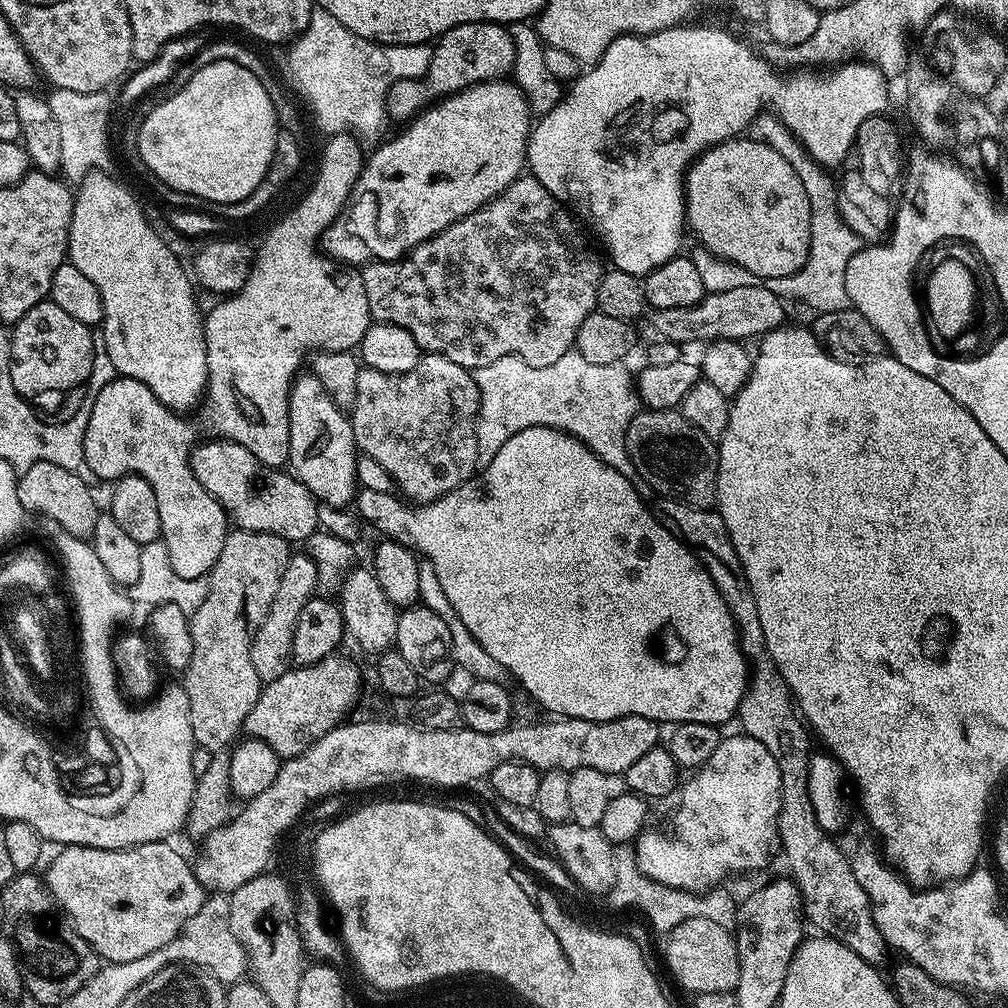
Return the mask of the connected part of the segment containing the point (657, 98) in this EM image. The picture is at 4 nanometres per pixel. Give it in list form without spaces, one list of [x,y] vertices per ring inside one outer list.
[[[700,24],[697,28],[681,26],[679,28],[667,28],[661,32],[652,32],[649,36],[619,36],[610,46],[606,46],[606,54],[587,69],[588,72],[576,76],[567,85],[566,91],[560,100],[546,115],[535,121],[532,134],[528,138],[528,154],[526,157],[527,167],[531,175],[536,177],[554,198],[559,200],[565,208],[571,210],[585,225],[589,224],[600,235],[602,243],[608,247],[612,255],[612,268],[622,270],[626,274],[634,274],[645,277],[653,272],[658,266],[662,266],[667,260],[672,259],[681,251],[680,235],[686,232],[686,217],[684,215],[684,190],[682,181],[686,175],[686,169],[697,156],[712,148],[715,144],[721,144],[724,140],[731,140],[737,134],[749,127],[752,121],[770,106],[771,111],[780,117],[788,131],[800,141],[808,155],[821,166],[828,166],[831,160],[840,160],[844,151],[857,143],[856,134],[862,126],[864,119],[887,113],[888,110],[888,84],[883,72],[871,62],[844,62],[833,67],[828,77],[824,77],[820,70],[796,70],[792,77],[776,76],[777,69],[763,55],[760,56],[744,40],[739,40],[732,32],[724,28],[711,28],[708,24]]]

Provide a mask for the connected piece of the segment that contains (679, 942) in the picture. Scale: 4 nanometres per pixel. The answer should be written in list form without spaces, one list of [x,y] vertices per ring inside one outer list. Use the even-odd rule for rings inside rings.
[[[689,918],[686,922],[674,926],[672,932],[667,933],[664,944],[664,960],[668,963],[668,972],[685,988],[686,991],[692,992],[691,994],[718,994],[719,992],[732,992],[738,982],[738,950],[736,949],[736,937],[729,929],[718,926],[718,922],[710,922],[710,918]]]

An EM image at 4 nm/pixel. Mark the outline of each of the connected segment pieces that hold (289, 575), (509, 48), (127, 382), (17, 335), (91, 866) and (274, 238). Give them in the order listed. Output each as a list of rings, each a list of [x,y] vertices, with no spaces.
[[[289,555],[288,565],[282,574],[282,582],[278,582],[278,594],[274,594],[274,602],[258,634],[254,634],[254,642],[250,646],[250,662],[254,662],[254,671],[257,672],[261,685],[265,686],[274,682],[293,667],[294,626],[298,626],[298,614],[302,614],[302,606],[306,606],[306,602],[310,602],[317,592],[318,570],[311,556]]]
[[[463,24],[454,26],[440,35],[440,39],[435,41],[432,48],[430,66],[426,75],[419,80],[399,80],[398,83],[388,92],[386,97],[386,112],[399,122],[407,121],[416,115],[417,112],[424,111],[429,104],[437,98],[452,95],[453,92],[460,92],[464,88],[469,88],[475,84],[481,84],[487,80],[499,80],[507,77],[515,69],[516,59],[514,58],[514,42],[511,31],[502,24]]]
[[[117,376],[91,397],[84,435],[86,466],[94,470],[100,482],[115,482],[124,476],[141,476],[154,486],[158,518],[162,518],[160,539],[164,541],[166,550],[170,550],[170,566],[174,566],[174,574],[178,574],[178,578],[207,577],[218,562],[218,554],[222,554],[222,546],[230,531],[229,518],[220,503],[208,493],[202,482],[198,482],[198,478],[194,478],[192,450],[197,443],[196,428],[188,418],[166,407],[161,400],[154,398],[149,388],[134,378]]]
[[[50,298],[38,302],[23,318],[11,329],[12,361],[10,362],[10,378],[14,382],[14,390],[25,398],[40,396],[43,392],[57,392],[63,394],[70,388],[81,387],[92,374],[92,363],[96,357],[93,329],[89,325],[77,322],[70,318],[62,306],[58,306]]]
[[[155,840],[149,844],[136,844],[132,848],[91,848],[90,846],[82,846],[81,844],[70,844],[59,849],[60,852],[52,860],[52,865],[48,868],[48,876],[46,875],[46,887],[56,900],[59,911],[67,917],[73,928],[81,936],[84,941],[92,945],[97,956],[101,961],[110,964],[121,964],[122,962],[134,962],[134,958],[143,958],[145,954],[154,954],[154,950],[158,950],[162,946],[166,946],[175,936],[183,932],[184,927],[190,922],[190,918],[194,918],[194,914],[198,914],[198,910],[202,910],[206,899],[206,890],[198,882],[193,865],[184,861],[184,856],[176,848],[171,848],[171,843],[163,840]]]
[[[341,134],[339,136],[328,136],[328,145],[324,148],[324,153],[320,156],[320,169],[316,172],[316,177],[312,180],[312,189],[300,200],[300,205],[293,210],[289,216],[284,216],[268,232],[268,237],[257,247],[254,252],[252,270],[248,273],[246,282],[238,291],[231,293],[216,304],[212,309],[207,309],[204,316],[204,333],[206,334],[206,366],[208,367],[208,386],[202,397],[202,409],[204,408],[204,424],[212,431],[211,435],[216,438],[231,440],[232,443],[250,450],[254,458],[265,462],[287,461],[290,450],[290,410],[288,409],[288,399],[292,382],[296,379],[300,368],[305,367],[310,354],[326,352],[352,352],[362,342],[362,334],[366,334],[368,325],[373,323],[370,314],[370,306],[366,302],[366,286],[364,277],[355,267],[338,266],[337,261],[326,258],[318,245],[321,243],[324,232],[336,219],[338,214],[348,203],[348,195],[352,193],[352,188],[356,185],[356,179],[360,176],[360,171],[364,168],[366,159],[365,153],[360,153],[357,137],[352,134]]]

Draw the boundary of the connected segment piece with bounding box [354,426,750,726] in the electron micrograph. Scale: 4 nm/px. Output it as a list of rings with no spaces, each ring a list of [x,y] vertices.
[[[534,426],[533,428],[522,430],[518,434],[514,434],[514,438],[507,440],[502,446],[502,450],[498,450],[498,454],[494,454],[490,466],[483,468],[479,475],[467,480],[467,482],[462,486],[458,486],[450,494],[446,494],[430,504],[413,506],[411,503],[397,498],[391,491],[379,493],[376,490],[361,487],[357,491],[354,508],[360,511],[360,516],[366,523],[373,524],[381,532],[379,535],[383,539],[398,542],[402,546],[415,550],[423,559],[431,561],[434,571],[438,574],[439,581],[442,582],[443,591],[450,598],[454,610],[457,611],[458,617],[462,620],[466,629],[470,630],[470,634],[477,640],[479,646],[482,646],[482,649],[486,650],[487,654],[490,654],[495,662],[500,663],[505,668],[507,675],[512,680],[513,678],[516,679],[528,691],[529,698],[537,700],[548,711],[548,714],[555,714],[560,718],[571,718],[574,720],[613,720],[614,718],[622,718],[623,716],[641,716],[642,718],[650,718],[657,722],[663,722],[665,725],[668,723],[668,726],[678,724],[714,724],[724,726],[724,723],[731,716],[733,719],[739,713],[744,691],[748,688],[750,665],[740,648],[740,635],[736,633],[736,622],[730,614],[730,610],[726,606],[722,594],[718,594],[718,586],[714,586],[710,574],[698,562],[696,555],[678,537],[670,534],[670,530],[666,530],[666,526],[662,526],[662,522],[658,522],[658,518],[653,514],[651,507],[649,507],[644,498],[639,496],[631,482],[626,478],[622,478],[622,474],[618,474],[618,470],[614,470],[614,466],[602,462],[582,441],[574,438],[568,432],[559,432],[557,428],[547,428],[546,426]]]

